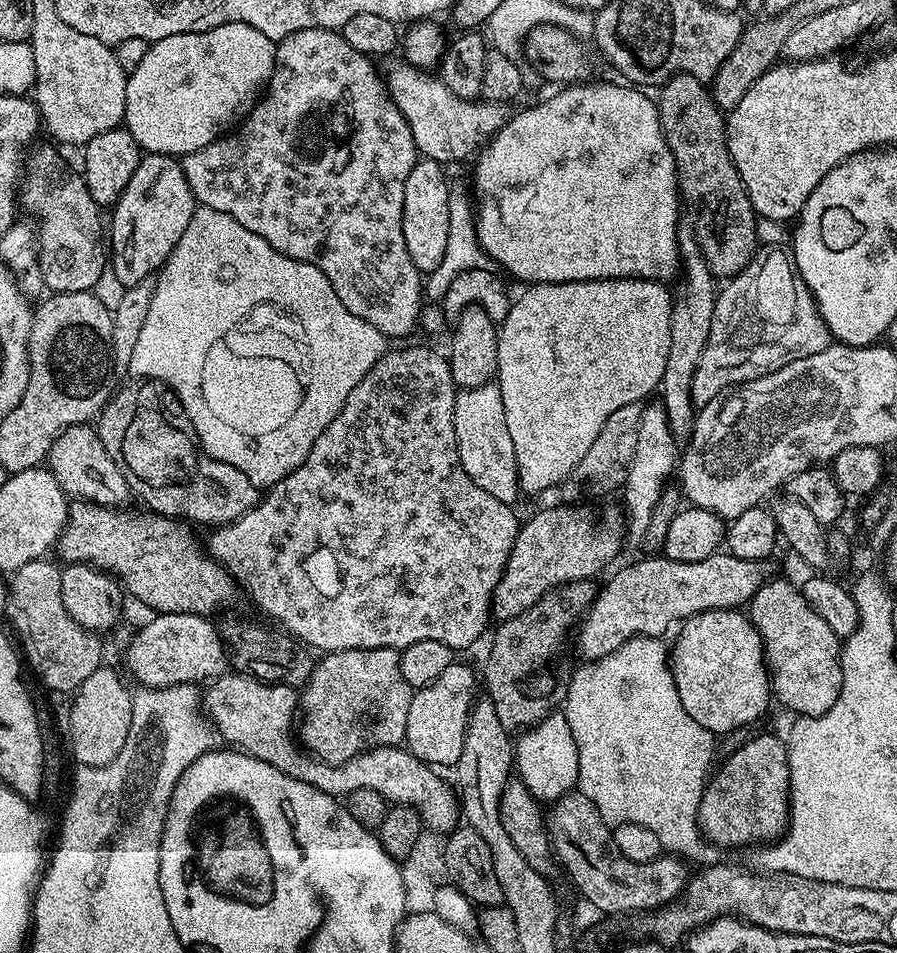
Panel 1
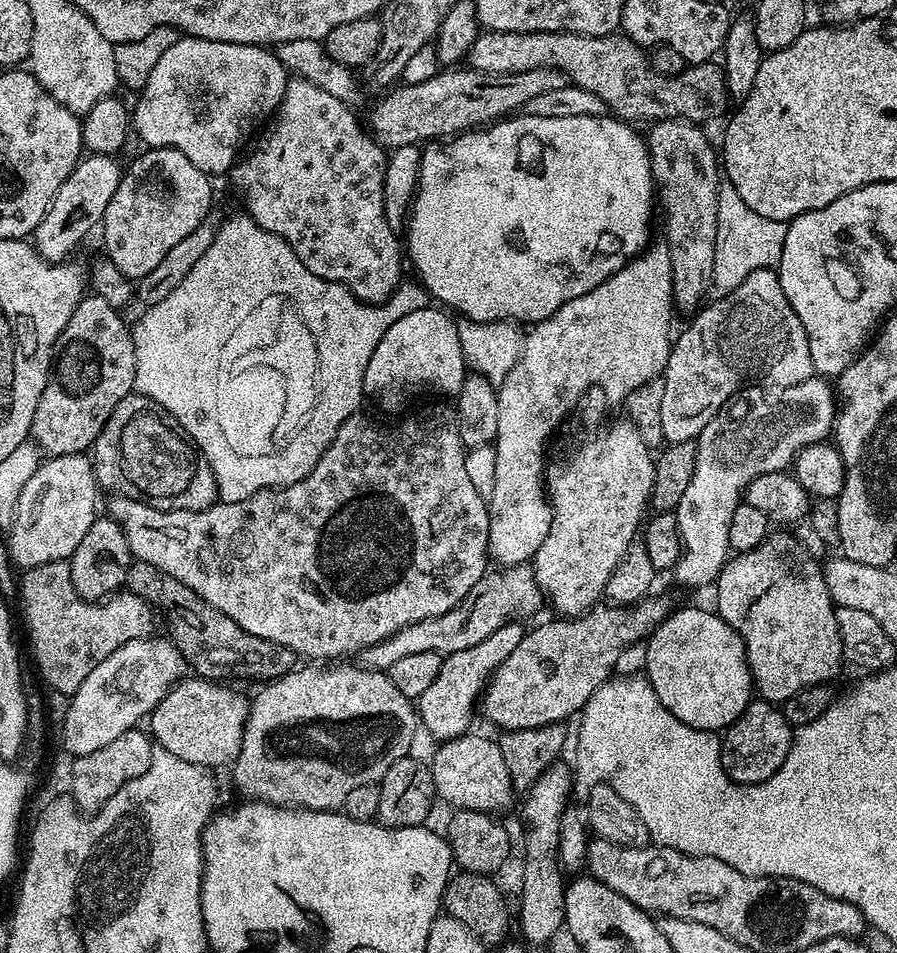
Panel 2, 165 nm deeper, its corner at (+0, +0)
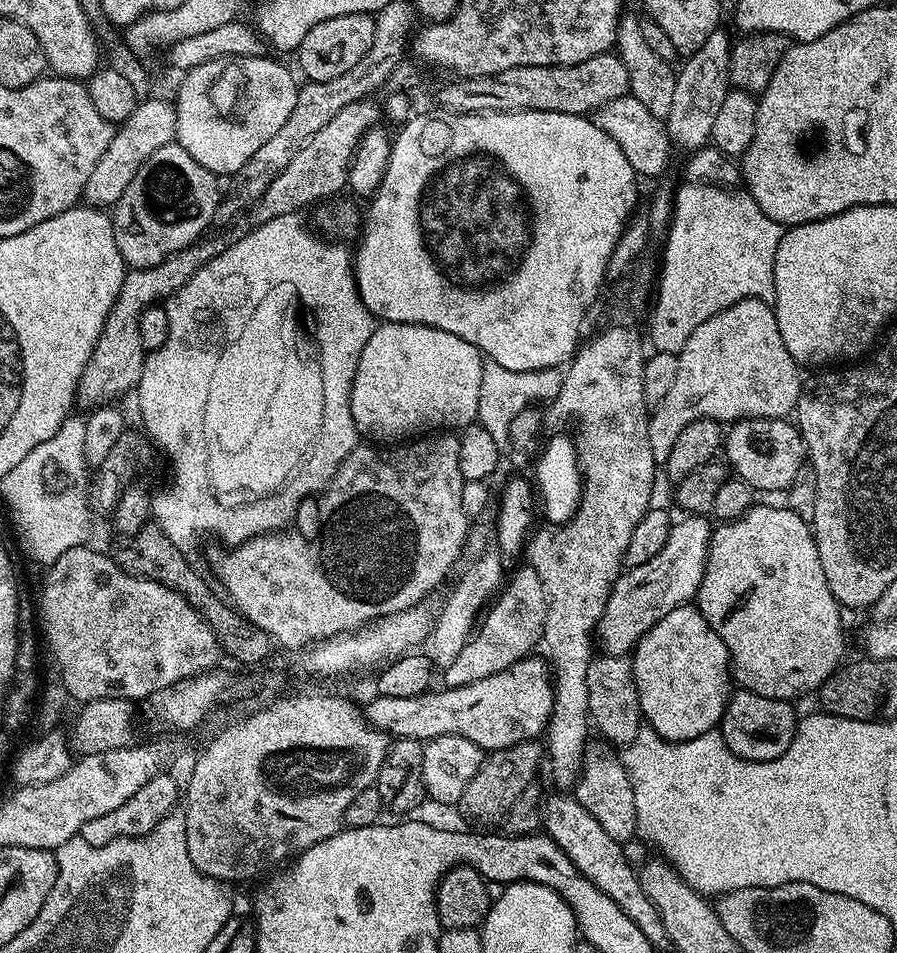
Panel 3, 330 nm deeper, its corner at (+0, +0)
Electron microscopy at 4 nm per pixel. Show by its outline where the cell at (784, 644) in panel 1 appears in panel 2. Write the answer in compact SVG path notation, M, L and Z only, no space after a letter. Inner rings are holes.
M773 531L754 550L733 555L720 571L720 577L714 585L716 591L715 611L725 620L733 630L744 639L744 649L748 655L748 669L752 672L752 682L759 699L769 702L783 702L799 691L806 690L815 684L828 684L840 672L840 664L844 660L843 646L839 638L838 623L835 622L837 607L832 603L830 590L826 590L826 578L821 561L816 561L794 537L788 532Z

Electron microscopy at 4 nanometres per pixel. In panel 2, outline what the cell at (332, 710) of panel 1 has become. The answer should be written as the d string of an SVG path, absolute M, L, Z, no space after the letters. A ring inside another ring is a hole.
M336 662L331 666L312 666L316 668L297 667L285 676L280 676L277 680L265 683L264 688L256 697L251 697L248 709L248 721L244 727L244 737L242 746L237 754L234 763L231 765L232 780L236 783L236 788L241 792L241 797L252 802L263 802L274 804L277 808L309 808L311 812L330 812L343 809L346 796L357 789L358 786L367 784L375 785L398 762L402 757L409 755L413 751L412 739L418 732L418 712L413 701L406 698L406 694L398 691L398 686L390 682L387 672L375 672L369 668L362 668L352 662Z

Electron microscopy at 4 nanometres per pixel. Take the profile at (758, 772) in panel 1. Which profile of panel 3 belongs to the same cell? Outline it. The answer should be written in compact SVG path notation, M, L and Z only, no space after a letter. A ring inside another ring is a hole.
M740 688L729 695L718 731L723 734L729 750L744 760L777 760L796 737L798 712L792 707L789 701L766 698L762 694L754 694L748 688Z

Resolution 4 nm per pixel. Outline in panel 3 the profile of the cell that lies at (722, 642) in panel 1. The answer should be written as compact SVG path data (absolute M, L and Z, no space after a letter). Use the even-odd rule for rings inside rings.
M699 607L670 610L636 643L630 659L643 719L662 739L698 738L719 725L730 695L730 657Z

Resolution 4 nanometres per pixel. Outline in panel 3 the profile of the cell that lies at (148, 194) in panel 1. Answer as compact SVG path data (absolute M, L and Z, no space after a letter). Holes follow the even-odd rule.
M173 142L162 146L162 150L154 150L154 154L150 154L150 158L138 166L138 174L130 178L130 186L126 186L122 198L114 205L111 213L114 238L125 265L129 269L153 268L183 248L197 243L207 233L204 231L211 226L212 219L217 219L220 211L222 188L220 192L219 183L221 181L216 173L206 170L206 166L198 166L198 162L186 154L181 144Z

